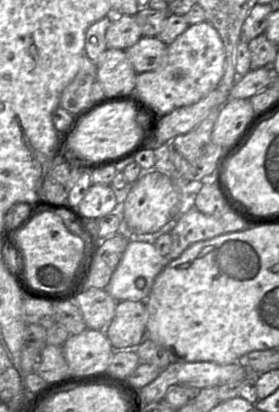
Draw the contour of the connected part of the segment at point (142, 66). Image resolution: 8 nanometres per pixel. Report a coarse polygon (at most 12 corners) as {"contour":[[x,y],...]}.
{"contour":[[142,36],[125,51],[138,74],[158,68],[167,45]]}

